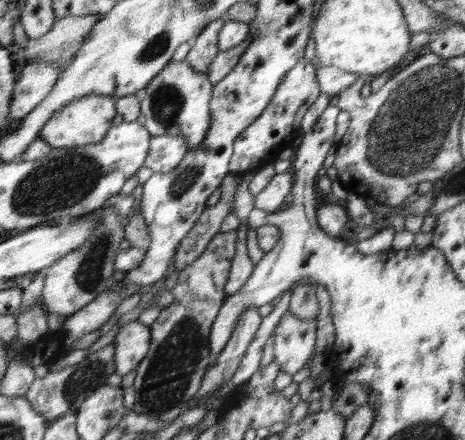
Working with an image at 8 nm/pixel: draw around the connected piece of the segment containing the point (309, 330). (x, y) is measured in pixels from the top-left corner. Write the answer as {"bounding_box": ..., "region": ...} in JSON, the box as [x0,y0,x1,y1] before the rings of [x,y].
{"bounding_box":[274,310,319,375],"region":[[[288,310],[274,329],[274,360],[281,365],[281,372],[294,375],[312,358],[319,322],[316,318],[301,320]]]}

